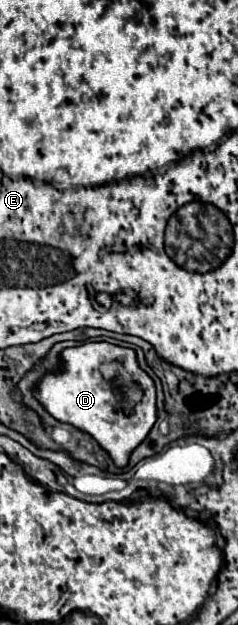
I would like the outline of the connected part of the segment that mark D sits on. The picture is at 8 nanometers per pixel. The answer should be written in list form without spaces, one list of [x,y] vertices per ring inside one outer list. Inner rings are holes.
[[[89,341],[89,343],[85,343],[85,345],[79,345],[79,347],[73,347],[73,349],[65,349],[61,357],[63,357],[63,361],[65,361],[65,371],[63,371],[63,373],[49,373],[49,375],[45,375],[45,377],[43,377],[43,383],[41,383],[41,385],[37,387],[37,391],[35,391],[37,399],[43,403],[43,407],[45,407],[55,419],[59,419],[59,421],[63,421],[63,423],[71,423],[71,425],[75,425],[77,429],[81,429],[81,431],[89,433],[91,437],[95,437],[95,439],[99,441],[99,445],[111,455],[111,459],[115,461],[115,465],[117,465],[117,467],[125,467],[131,451],[147,437],[147,433],[151,431],[151,427],[153,427],[153,423],[155,423],[155,385],[153,385],[151,377],[149,377],[145,371],[139,369],[133,349],[117,347],[117,345],[111,345],[111,343],[95,343],[95,341]],[[113,361],[123,363],[125,371],[129,373],[129,383],[131,383],[137,391],[143,391],[141,397],[139,397],[139,401],[137,401],[135,405],[123,407],[123,395],[121,395],[121,391],[127,393],[127,387],[123,385],[123,381],[121,381],[119,377],[115,377],[115,381],[117,381],[117,383],[115,383],[113,379],[105,379],[105,377],[101,375],[101,369],[99,369],[99,367],[101,367],[103,363],[113,363]]]

